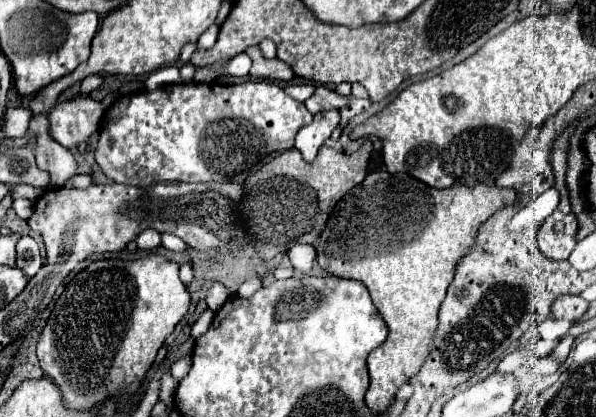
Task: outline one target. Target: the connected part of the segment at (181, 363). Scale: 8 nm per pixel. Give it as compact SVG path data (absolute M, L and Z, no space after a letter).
M186 353L184 357L180 357L174 365L172 365L172 369L170 369L170 373L172 373L172 377L176 379L176 381L180 381L186 373L188 373L188 369L190 369L190 365L192 365L192 353Z

